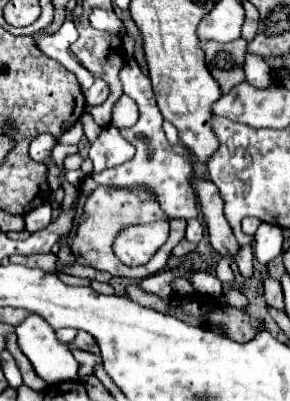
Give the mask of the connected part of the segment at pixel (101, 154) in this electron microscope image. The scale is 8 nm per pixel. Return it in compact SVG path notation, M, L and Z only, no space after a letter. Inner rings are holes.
M107 126L101 130L97 140L89 148L89 158L93 160L95 170L105 170L105 164L117 166L119 164L119 154L121 154L121 164L129 158L133 158L135 148L119 134L115 126ZM119 148L119 152L117 152Z

